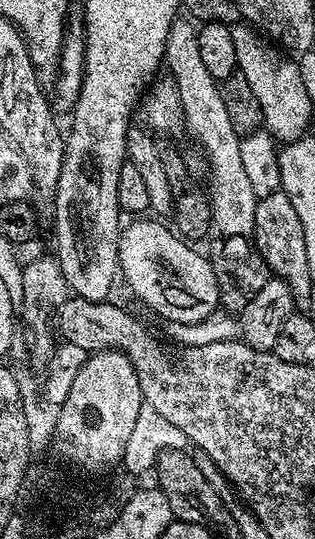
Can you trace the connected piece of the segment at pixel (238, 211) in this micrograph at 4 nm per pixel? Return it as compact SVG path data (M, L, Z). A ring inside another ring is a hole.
M176 18L173 26L169 26L169 38L165 46L165 68L168 68L170 75L175 81L177 90L181 94L181 106L183 107L183 118L186 131L191 131L196 142L203 147L203 152L207 155L207 164L211 167L211 192L209 188L209 201L211 203L211 222L216 229L220 228L224 237L246 236L248 238L255 235L255 202L256 196L253 194L253 186L249 183L249 177L245 175L245 166L241 166L241 148L239 141L240 133L233 130L233 122L229 122L229 113L225 111L225 102L221 98L220 81L205 70L205 62L201 59L201 54L197 50L197 34L199 28L190 19Z

